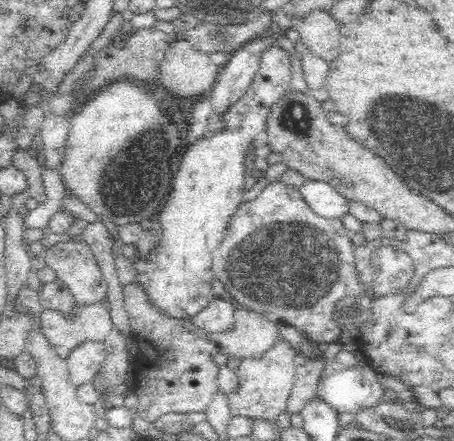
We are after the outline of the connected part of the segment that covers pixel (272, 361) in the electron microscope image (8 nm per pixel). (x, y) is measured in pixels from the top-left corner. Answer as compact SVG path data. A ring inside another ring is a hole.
M282 340L259 360L244 360L235 370L239 381L238 388L228 398L228 412L230 419L245 417L264 424L274 424L287 411L296 373L295 349Z

